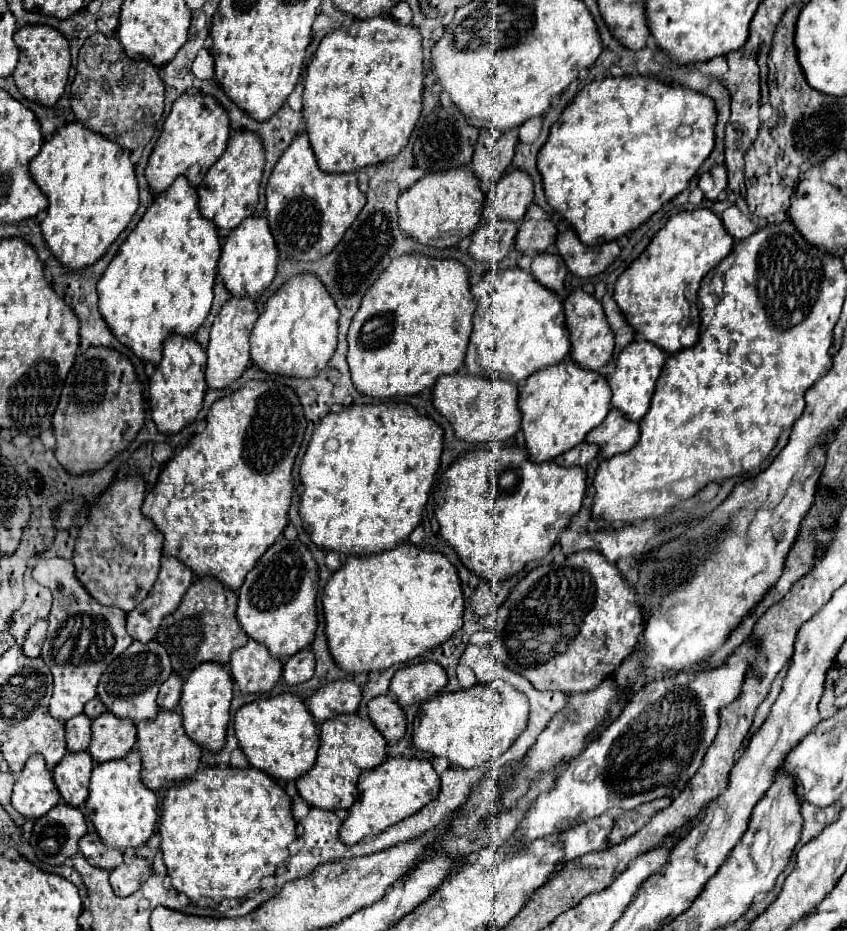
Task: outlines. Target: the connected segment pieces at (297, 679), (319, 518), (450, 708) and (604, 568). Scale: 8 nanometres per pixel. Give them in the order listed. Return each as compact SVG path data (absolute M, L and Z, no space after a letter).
M306 647L304 651L298 651L298 655L292 655L286 663L284 663L284 681L288 685L296 685L296 683L304 683L314 675L314 663L316 663L316 655L310 647Z
M352 403L338 413L322 417L300 465L304 485L300 517L310 539L318 547L344 555L378 553L406 541L422 519L422 509L440 467L442 447L442 427L406 403Z
M504 681L480 683L456 693L442 693L420 707L412 747L432 757L444 757L456 767L478 767L506 753L528 723L526 697Z
M578 551L570 557L564 559L564 563L552 563L552 565L542 565L542 567L536 567L532 569L526 577L522 577L518 581L518 585L510 591L508 599L498 607L496 611L496 639L504 645L508 657L506 657L506 667L512 669L514 673L520 673L522 677L526 677L536 689L540 691L562 691L566 695L572 695L572 693L586 693L586 691L592 691L596 689L602 679L610 673L614 673L622 661L630 655L630 651L634 651L636 643L638 643L638 637L642 635L644 631L644 619L642 619L642 611L640 611L640 605L636 603L636 591L628 585L628 581L620 575L618 567L608 563L606 557L598 551Z

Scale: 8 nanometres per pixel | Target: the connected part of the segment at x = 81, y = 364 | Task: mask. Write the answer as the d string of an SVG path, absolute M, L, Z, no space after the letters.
M88 347L86 353L76 357L76 363L66 377L66 385L62 389L56 413L52 415L52 425L56 433L56 459L62 463L62 467L66 467L66 471L74 475L100 469L116 453L124 451L144 425L142 385L138 383L132 361L110 347Z

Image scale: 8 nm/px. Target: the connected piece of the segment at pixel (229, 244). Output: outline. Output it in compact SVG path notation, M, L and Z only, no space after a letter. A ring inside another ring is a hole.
M250 215L238 227L234 227L234 231L230 231L228 237L224 239L222 255L218 261L218 273L222 275L224 285L232 295L256 297L272 283L276 275L276 263L278 263L278 249L270 233L268 219Z

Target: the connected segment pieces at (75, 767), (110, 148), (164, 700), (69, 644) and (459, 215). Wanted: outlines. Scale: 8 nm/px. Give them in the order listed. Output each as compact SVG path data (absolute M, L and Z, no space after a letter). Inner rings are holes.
M68 751L54 767L54 783L66 805L78 807L86 801L92 765L94 761L88 751Z
M72 121L48 139L30 161L30 175L48 197L48 215L42 221L42 235L52 255L68 269L82 269L100 259L116 237L126 229L138 209L138 179L126 147L118 147L104 135L88 129L82 121Z
M170 673L170 677L162 683L160 693L158 693L158 705L162 709L174 709L180 701L180 691L182 691L182 679L178 673Z
M42 559L32 577L48 587L54 595L54 605L48 615L48 639L42 645L42 659L54 675L54 693L50 699L50 713L62 721L84 711L84 705L96 697L96 687L102 671L114 661L130 643L126 633L126 613L118 607L104 607L94 603L92 595L82 587L76 577L72 559Z
M454 167L424 175L410 189L402 191L398 197L398 223L420 243L444 249L458 245L462 237L470 235L480 225L484 203L486 195L474 171L468 167Z

